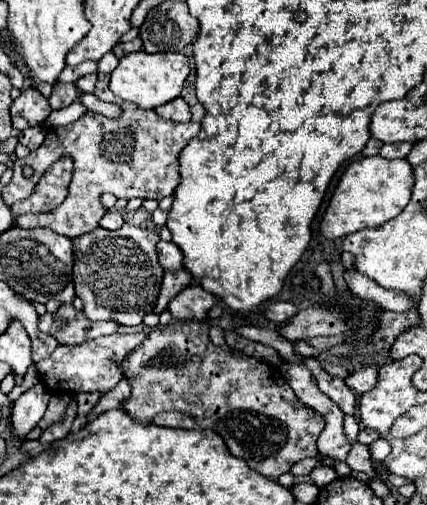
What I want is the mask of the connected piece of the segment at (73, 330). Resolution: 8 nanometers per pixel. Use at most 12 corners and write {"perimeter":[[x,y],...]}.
{"perimeter":[[71,304],[39,318],[39,330],[61,344],[141,332],[115,322],[91,322]]}

